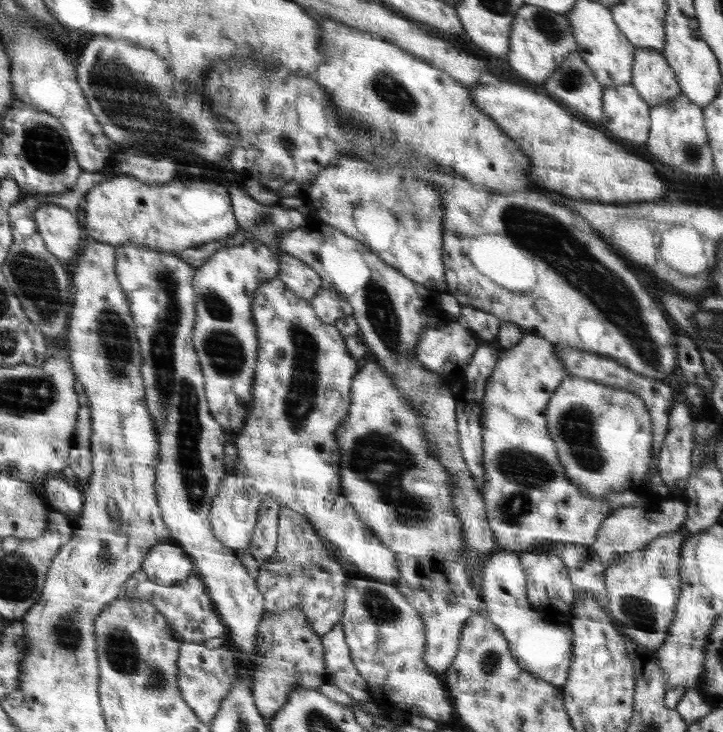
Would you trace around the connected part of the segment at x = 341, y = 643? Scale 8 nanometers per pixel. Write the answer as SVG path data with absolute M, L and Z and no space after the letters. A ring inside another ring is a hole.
M337 623L322 639L326 649L328 683L344 690L360 703L371 702L370 685L360 676L359 669L352 660L351 648L348 647L342 625Z

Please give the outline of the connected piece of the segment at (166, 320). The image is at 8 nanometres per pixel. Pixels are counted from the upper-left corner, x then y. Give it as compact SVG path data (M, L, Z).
M120 244L120 246L116 246L118 248L118 271L120 277L120 283L123 285L124 290L128 294L128 297L131 301L132 294L136 292L136 290L142 290L142 286L148 286L148 288L152 288L154 292L156 292L156 305L157 312L156 316L154 316L154 322L152 324L146 324L146 326L139 326L137 329L137 334L139 336L142 352L143 352L143 362L144 362L144 378L145 384L147 385L147 404L152 412L152 419L154 422L154 427L156 428L156 440L158 440L158 458L160 458L160 463L156 465L156 496L158 496L158 506L160 506L160 510L162 510L162 520L164 520L164 524L167 524L168 530L170 530L170 534L174 540L172 542L176 542L184 548L184 551L188 552L188 555L192 557L192 560L195 562L196 571L198 576L192 575L188 576L187 579L181 580L178 583L170 585L161 585L156 584L156 580L152 579L152 577L148 576L148 573L145 571L141 571L136 573L129 581L128 581L128 596L130 598L142 598L144 600L151 600L152 604L156 605L156 608L159 609L161 613L171 623L171 627L176 629L176 632L180 632L180 635L184 636L185 641L190 641L193 643L220 643L223 640L227 640L232 646L236 647L240 650L241 656L248 662L249 666L256 663L256 642L257 638L259 638L259 627L261 626L261 622L263 620L264 614L266 614L266 599L263 596L263 593L259 591L258 582L255 580L255 577L252 577L248 572L246 566L242 564L242 561L239 559L237 552L234 549L228 548L227 545L222 544L219 539L215 536L214 526L211 524L211 508L212 503L215 500L215 496L219 492L220 482L222 482L223 478L226 476L225 466L224 466L224 430L222 430L222 426L218 424L218 421L211 415L211 412L208 412L208 404L206 404L206 398L204 398L204 378L202 376L202 370L200 370L200 364L198 363L198 358L196 357L196 352L194 351L194 344L192 342L192 332L195 324L195 290L194 290L194 282L195 282L195 274L196 268L192 264L188 264L187 261L184 261L182 257L180 257L180 252L164 252L164 250L156 250L156 248L152 248L152 246L146 246L146 244Z

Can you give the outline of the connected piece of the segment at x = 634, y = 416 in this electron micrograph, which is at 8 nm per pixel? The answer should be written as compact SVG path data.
M568 376L552 395L552 408L548 408L548 426L552 428L552 440L560 444L560 460L563 467L568 468L568 476L572 476L572 484L584 489L592 497L606 497L639 486L651 471L654 422L643 397L629 389Z

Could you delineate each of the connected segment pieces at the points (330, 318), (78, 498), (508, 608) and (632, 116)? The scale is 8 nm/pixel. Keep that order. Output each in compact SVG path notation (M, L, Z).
M322 287L310 304L319 320L327 324L335 325L340 319L354 315L350 302L334 289Z
M64 476L50 477L42 492L48 502L59 512L74 515L76 518L82 515L86 504L85 492L80 486L72 486Z
M498 549L480 565L484 613L506 635L518 663L532 675L563 688L574 656L574 630L546 620L527 596L527 574L515 551Z
M631 83L605 89L603 112L600 126L625 146L638 146L650 138L651 106Z

